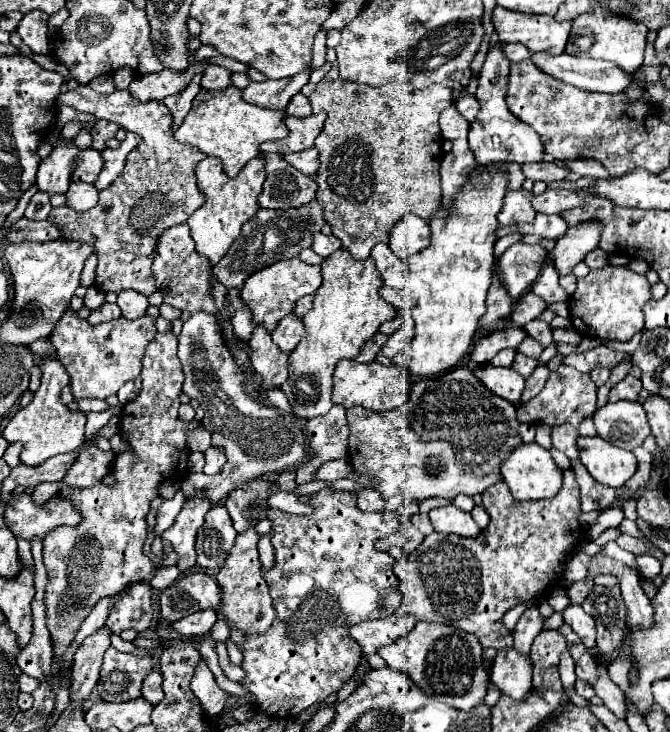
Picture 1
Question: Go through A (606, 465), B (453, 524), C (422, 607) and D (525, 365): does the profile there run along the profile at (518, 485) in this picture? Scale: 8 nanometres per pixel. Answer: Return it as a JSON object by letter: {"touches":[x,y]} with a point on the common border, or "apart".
{"A":"apart","B":"apart","C":{"touches":[535,499]},"D":"apart"}

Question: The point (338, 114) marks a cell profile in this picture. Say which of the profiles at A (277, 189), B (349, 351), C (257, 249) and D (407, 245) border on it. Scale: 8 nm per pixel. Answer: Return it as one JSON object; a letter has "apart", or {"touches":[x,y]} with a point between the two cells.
{"A":{"touches":[317,185]},"B":{"touches":[352,256]},"C":{"touches":[322,208]},"D":{"touches":[402,218]}}

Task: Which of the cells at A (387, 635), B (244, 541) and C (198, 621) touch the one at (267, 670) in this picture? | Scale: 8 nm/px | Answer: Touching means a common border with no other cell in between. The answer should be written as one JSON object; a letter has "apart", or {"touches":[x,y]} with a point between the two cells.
{"A":{"touches":[365,621]},"B":{"touches":[272,607]},"C":"apart"}

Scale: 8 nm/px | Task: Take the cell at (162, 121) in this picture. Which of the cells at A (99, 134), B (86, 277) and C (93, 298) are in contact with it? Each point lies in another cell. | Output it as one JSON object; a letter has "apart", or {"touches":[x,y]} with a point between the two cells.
{"A":{"touches":[109,120]},"B":{"touches":[96,267]},"C":{"touches":[99,289]}}

